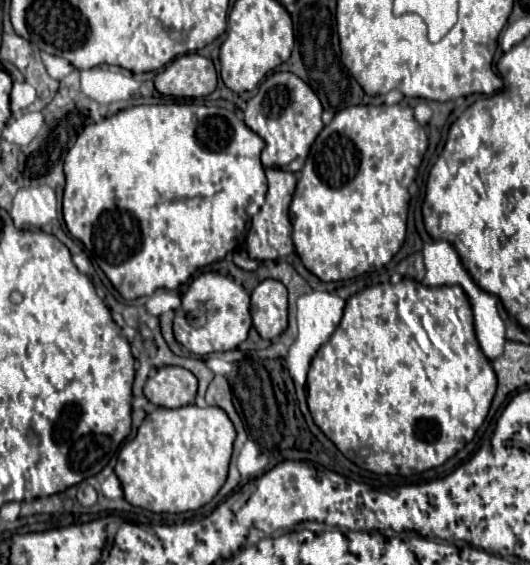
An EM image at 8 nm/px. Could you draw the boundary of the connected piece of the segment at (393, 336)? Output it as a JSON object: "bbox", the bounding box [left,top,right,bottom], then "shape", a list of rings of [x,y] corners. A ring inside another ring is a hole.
{"bbox":[306,278,496,475],"shape":[[[408,278],[398,285],[380,283],[346,301],[338,329],[310,363],[306,385],[314,423],[344,457],[372,473],[412,475],[444,465],[474,439],[494,399],[496,373],[476,341],[472,307],[464,289],[458,285],[430,289]]]}

